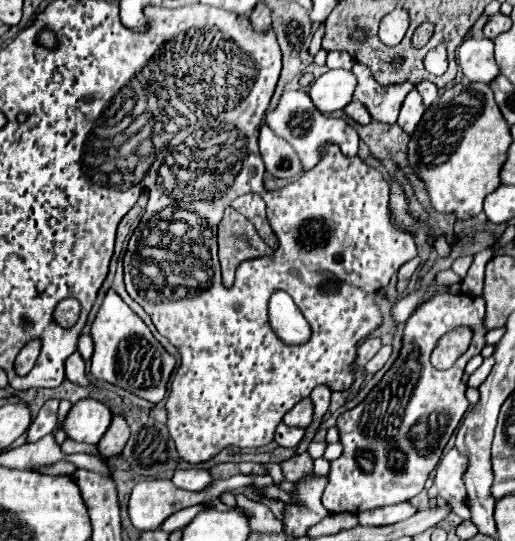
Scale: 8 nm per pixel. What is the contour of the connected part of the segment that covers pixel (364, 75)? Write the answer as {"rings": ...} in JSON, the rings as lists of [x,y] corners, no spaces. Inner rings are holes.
{"rings":[[[354,64],[352,72],[356,74],[356,90],[354,98],[366,106],[374,122],[382,124],[394,124],[400,112],[400,106],[406,98],[406,94],[414,88],[414,84],[396,84],[396,86],[380,86],[372,78],[370,70],[364,64]]]}

